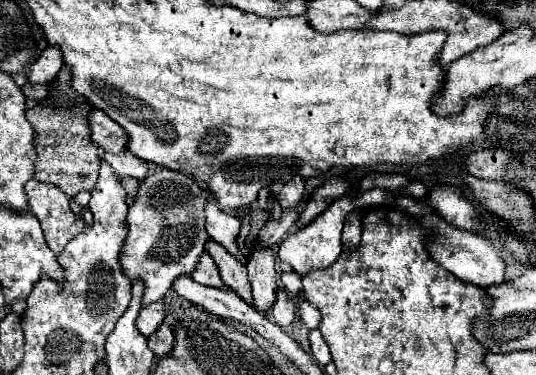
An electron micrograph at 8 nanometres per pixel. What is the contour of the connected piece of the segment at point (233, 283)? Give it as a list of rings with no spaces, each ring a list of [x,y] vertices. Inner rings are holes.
[[[209,240],[205,246],[207,246],[209,256],[219,266],[219,272],[221,272],[221,278],[223,278],[225,286],[231,288],[239,298],[243,298],[245,302],[249,302],[249,306],[253,306],[251,286],[249,286],[249,280],[247,280],[247,274],[245,274],[247,268],[235,256],[231,256],[221,244]]]

